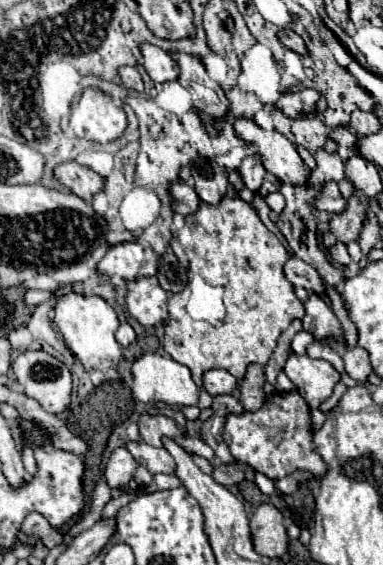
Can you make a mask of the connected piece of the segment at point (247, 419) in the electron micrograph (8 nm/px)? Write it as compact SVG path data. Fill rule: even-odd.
M296 390L272 394L266 404L256 412L230 414L224 424L224 442L228 444L238 464L246 464L256 472L262 472L270 480L282 480L282 476L290 476L290 472L306 468L312 478L304 480L300 488L314 490L316 486L320 486L320 480L326 474L326 462L322 460L322 456L318 456L314 448L310 408Z

